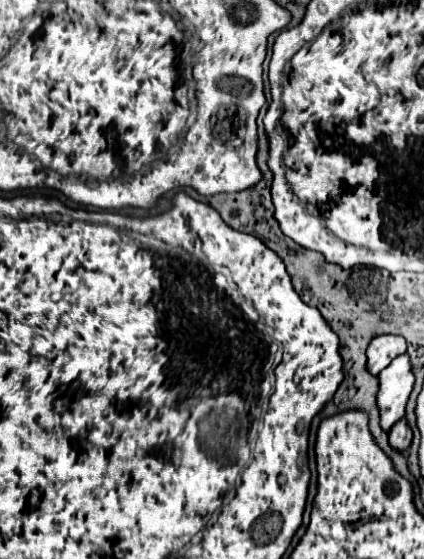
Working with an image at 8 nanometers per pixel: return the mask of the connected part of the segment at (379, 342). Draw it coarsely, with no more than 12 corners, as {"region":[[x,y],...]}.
{"region":[[376,336],[368,346],[368,372],[378,376],[406,354],[402,336]]}

